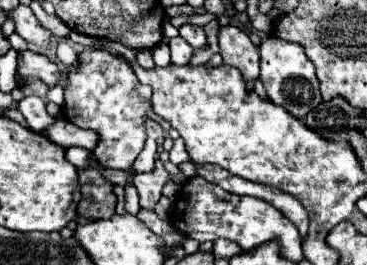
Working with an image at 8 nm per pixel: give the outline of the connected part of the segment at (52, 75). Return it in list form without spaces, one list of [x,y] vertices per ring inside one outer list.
[[[22,51],[18,55],[18,69],[16,69],[16,77],[18,81],[24,79],[42,79],[46,85],[56,85],[58,83],[58,67],[44,55],[32,53],[32,51]]]

